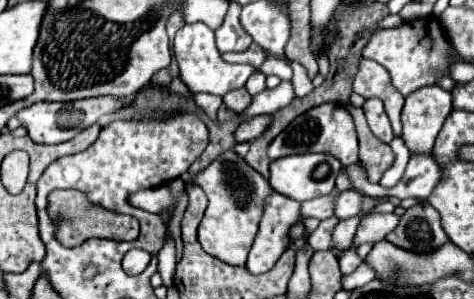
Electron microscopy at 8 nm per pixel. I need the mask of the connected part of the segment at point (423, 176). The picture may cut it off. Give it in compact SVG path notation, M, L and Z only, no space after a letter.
M418 154L412 156L404 176L400 178L400 182L392 188L384 188L380 184L372 184L370 180L364 178L364 174L358 170L358 164L348 166L348 170L354 174L356 182L364 182L364 192L368 196L374 198L384 198L384 196L394 196L398 200L404 198L422 198L426 200L430 196L430 192L434 190L434 186L440 180L440 166L436 164L432 154Z

